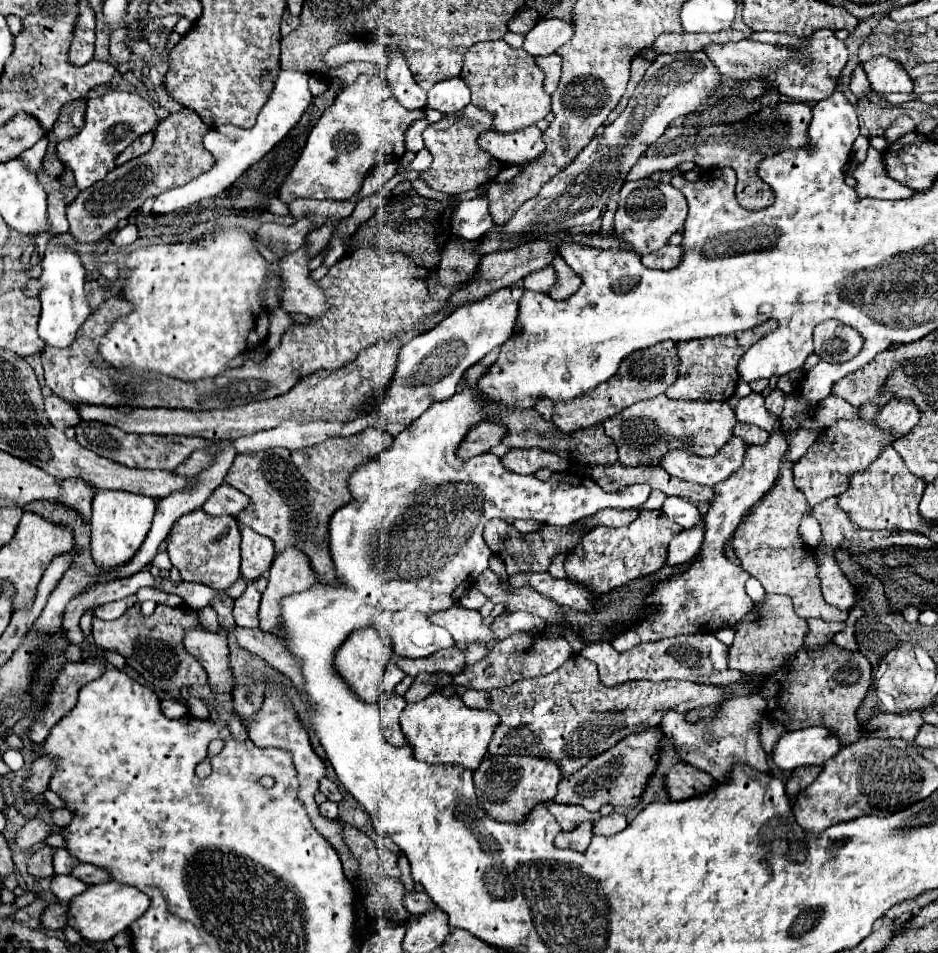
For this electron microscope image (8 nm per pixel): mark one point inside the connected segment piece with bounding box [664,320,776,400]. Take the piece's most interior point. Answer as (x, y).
(707, 371)

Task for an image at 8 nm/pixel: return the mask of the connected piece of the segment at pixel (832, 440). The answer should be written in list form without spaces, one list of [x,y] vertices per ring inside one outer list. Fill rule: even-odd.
[[[860,416],[840,418],[830,428],[822,430],[808,452],[794,464],[794,486],[806,496],[808,504],[814,508],[830,496],[840,496],[850,484],[850,476],[858,470],[866,470],[886,448],[894,446],[898,438],[890,440],[886,432],[878,432],[876,422],[868,422]]]

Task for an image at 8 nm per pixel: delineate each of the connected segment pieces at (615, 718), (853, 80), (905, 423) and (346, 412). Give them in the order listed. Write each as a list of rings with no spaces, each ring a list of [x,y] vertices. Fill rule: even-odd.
[[[572,654],[558,672],[542,676],[542,680],[522,680],[510,688],[490,692],[466,690],[462,696],[466,706],[492,708],[502,718],[488,746],[488,754],[548,756],[560,764],[560,770],[566,776],[584,768],[594,756],[606,752],[622,738],[644,732],[648,726],[656,728],[662,714],[670,708],[688,712],[692,708],[720,704],[724,698],[732,698],[730,688],[694,684],[690,680],[632,680],[606,688],[598,680],[598,668],[594,668],[594,664],[582,654]]]
[[[856,64],[854,72],[852,72],[852,76],[850,76],[850,90],[852,90],[858,98],[862,98],[862,96],[868,92],[868,88],[870,88],[870,82],[868,82],[868,78],[866,78],[866,72],[864,72],[862,64]]]
[[[892,398],[878,412],[878,426],[890,428],[896,436],[904,436],[914,428],[914,424],[918,424],[918,418],[922,418],[922,414],[918,412],[918,408],[914,408],[914,404],[910,404],[910,400]]]
[[[378,342],[372,348],[366,348],[356,360],[338,368],[338,370],[320,370],[302,382],[298,382],[288,394],[282,394],[272,400],[250,402],[246,406],[236,406],[228,410],[172,410],[172,408],[134,408],[134,412],[124,414],[108,406],[78,406],[82,420],[98,420],[104,424],[118,426],[124,432],[134,434],[184,434],[184,436],[202,436],[206,440],[236,440],[258,430],[278,426],[286,418],[310,418],[310,420],[350,420],[366,400],[380,396],[390,384],[400,346],[394,342]]]

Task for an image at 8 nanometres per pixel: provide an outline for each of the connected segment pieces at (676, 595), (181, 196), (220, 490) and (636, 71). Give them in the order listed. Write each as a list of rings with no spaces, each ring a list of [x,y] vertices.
[[[780,431],[771,432],[766,444],[748,446],[744,464],[738,472],[734,472],[726,482],[714,486],[716,500],[710,502],[708,514],[704,518],[704,542],[698,558],[678,576],[670,576],[670,580],[662,580],[662,584],[654,584],[654,592],[650,592],[650,602],[656,606],[650,616],[632,624],[626,632],[618,634],[610,644],[614,650],[624,652],[640,642],[656,642],[662,638],[672,638],[680,634],[702,634],[716,632],[726,626],[734,626],[742,620],[752,608],[754,602],[744,590],[744,582],[750,578],[746,570],[724,556],[724,546],[732,538],[732,532],[740,524],[742,516],[770,490],[774,484],[782,452],[782,434]]]
[[[282,70],[276,78],[276,86],[274,86],[268,102],[264,104],[264,108],[258,114],[256,124],[252,128],[244,128],[244,130],[234,126],[234,124],[210,128],[210,132],[204,136],[202,142],[204,142],[204,148],[214,156],[214,160],[216,160],[214,166],[208,172],[200,174],[198,178],[190,180],[188,184],[162,192],[154,200],[152,214],[176,212],[176,210],[192,206],[200,200],[214,198],[220,192],[228,190],[242,176],[242,172],[246,172],[246,168],[250,168],[250,164],[256,164],[262,156],[266,156],[266,152],[270,152],[278,142],[284,140],[284,136],[296,126],[300,116],[306,112],[310,102],[312,102],[312,94],[310,94],[310,88],[308,88],[308,74],[284,72]]]
[[[220,484],[212,496],[202,504],[202,510],[206,510],[212,516],[220,516],[220,514],[230,514],[230,516],[238,516],[242,512],[242,508],[246,508],[250,504],[250,498],[246,498],[246,494],[234,490],[230,484]]]
[[[636,56],[636,58],[632,60],[632,66],[630,66],[630,82],[628,82],[628,88],[626,88],[626,96],[618,102],[618,106],[620,106],[622,110],[626,108],[626,102],[630,100],[636,84],[642,80],[642,76],[644,76],[644,72],[646,72],[646,68],[648,68],[650,64],[652,64],[652,62],[646,60],[646,58],[642,58],[642,56]]]

